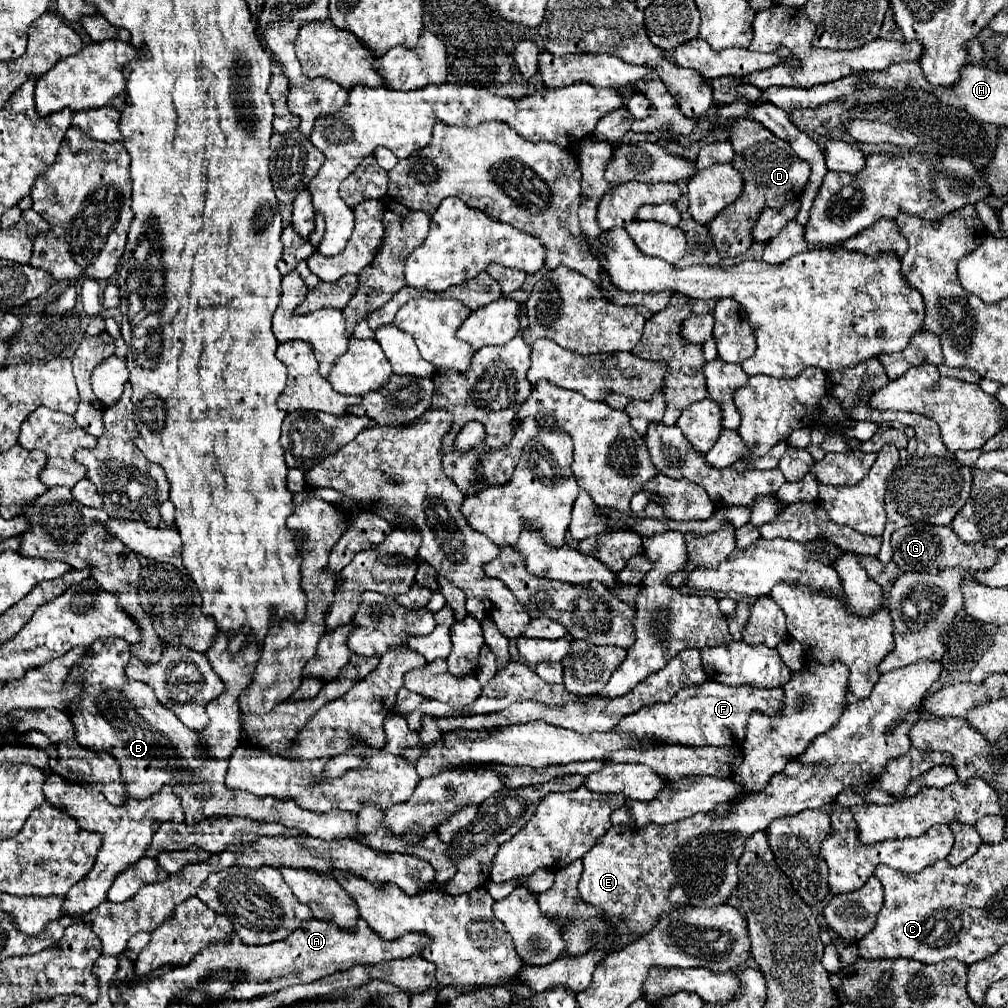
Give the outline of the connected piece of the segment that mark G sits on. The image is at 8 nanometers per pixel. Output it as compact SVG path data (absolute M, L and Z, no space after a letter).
M933 523L909 525L909 527L897 529L891 535L891 545L893 545L893 561L903 571L919 571L919 573L939 573L949 567L961 567L969 571L987 571L1001 557L1001 551L993 547L985 547L981 543L965 545L951 527L933 525Z

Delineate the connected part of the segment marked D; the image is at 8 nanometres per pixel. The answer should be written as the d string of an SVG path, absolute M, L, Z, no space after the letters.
M729 119L723 125L713 125L715 131L725 131L729 141L735 149L735 159L731 161L737 171L743 175L743 193L737 197L721 215L717 215L709 223L709 233L713 235L713 241L717 245L717 251L723 257L733 257L739 253L745 253L751 245L749 231L753 227L753 221L761 213L763 207L783 207L787 201L801 197L811 167L805 159L801 159L787 141L773 135L767 127L763 127L759 121L753 119Z

